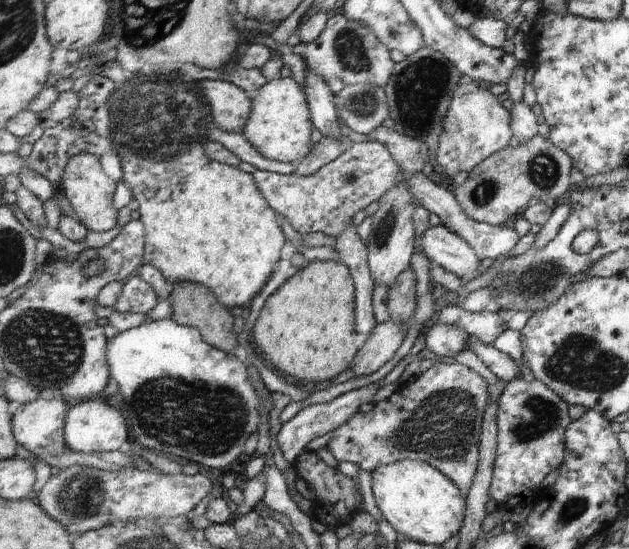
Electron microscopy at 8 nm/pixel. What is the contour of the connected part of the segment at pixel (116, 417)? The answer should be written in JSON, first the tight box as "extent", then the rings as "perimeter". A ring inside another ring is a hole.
{"extent":[66,397,131,453],"perimeter":[[[105,397],[83,401],[81,405],[70,408],[67,418],[66,439],[71,449],[79,453],[103,453],[105,451],[124,450],[129,443],[131,431],[127,427],[125,417],[119,413],[117,407],[110,405]]]}

